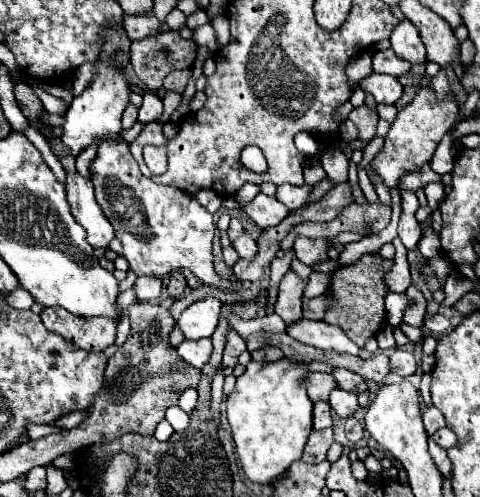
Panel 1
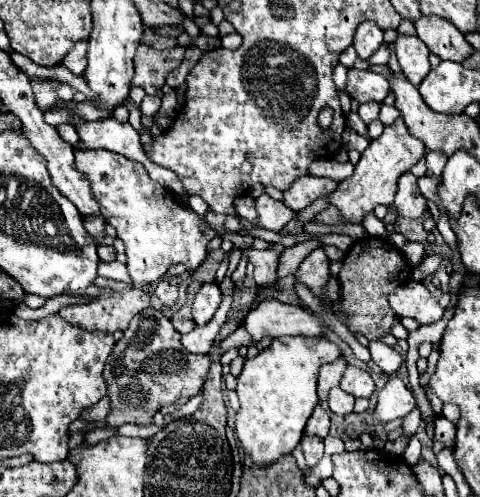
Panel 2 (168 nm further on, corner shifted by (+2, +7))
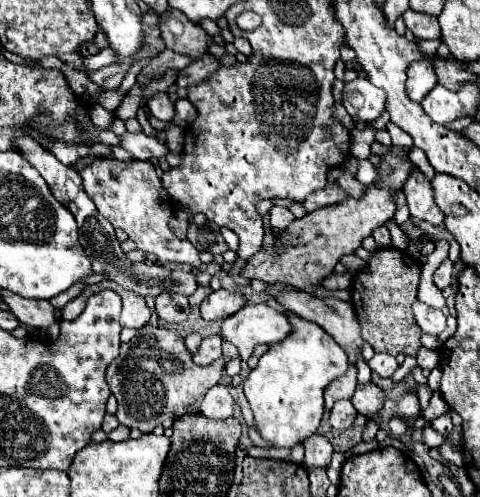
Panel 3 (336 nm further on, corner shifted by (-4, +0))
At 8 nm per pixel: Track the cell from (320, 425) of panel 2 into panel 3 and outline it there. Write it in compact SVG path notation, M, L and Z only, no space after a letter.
M320 433L310 435L310 437L304 441L304 447L306 447L304 465L306 465L308 469L310 469L310 467L328 467L334 449L332 449L332 443L330 443L324 435L320 435Z

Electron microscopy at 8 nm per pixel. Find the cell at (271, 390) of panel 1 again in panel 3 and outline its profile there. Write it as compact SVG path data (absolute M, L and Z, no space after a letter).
M288 313L288 317L294 325L292 335L270 345L242 383L242 389L252 407L260 437L272 447L292 449L318 429L324 413L322 393L332 379L348 369L348 359L342 347L322 327L294 313Z

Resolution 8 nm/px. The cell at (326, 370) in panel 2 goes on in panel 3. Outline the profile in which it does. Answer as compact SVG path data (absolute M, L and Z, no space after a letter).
M348 367L348 371L346 371L342 377L334 379L334 381L326 387L326 391L324 391L326 411L332 409L334 401L338 401L338 399L350 399L350 397L354 395L356 385L358 385L358 383L356 383L356 367Z

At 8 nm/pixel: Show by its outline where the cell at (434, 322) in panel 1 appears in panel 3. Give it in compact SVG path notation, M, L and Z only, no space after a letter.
M420 299L412 305L412 313L416 317L416 323L420 329L428 335L440 335L446 329L446 315L440 309L434 309Z

